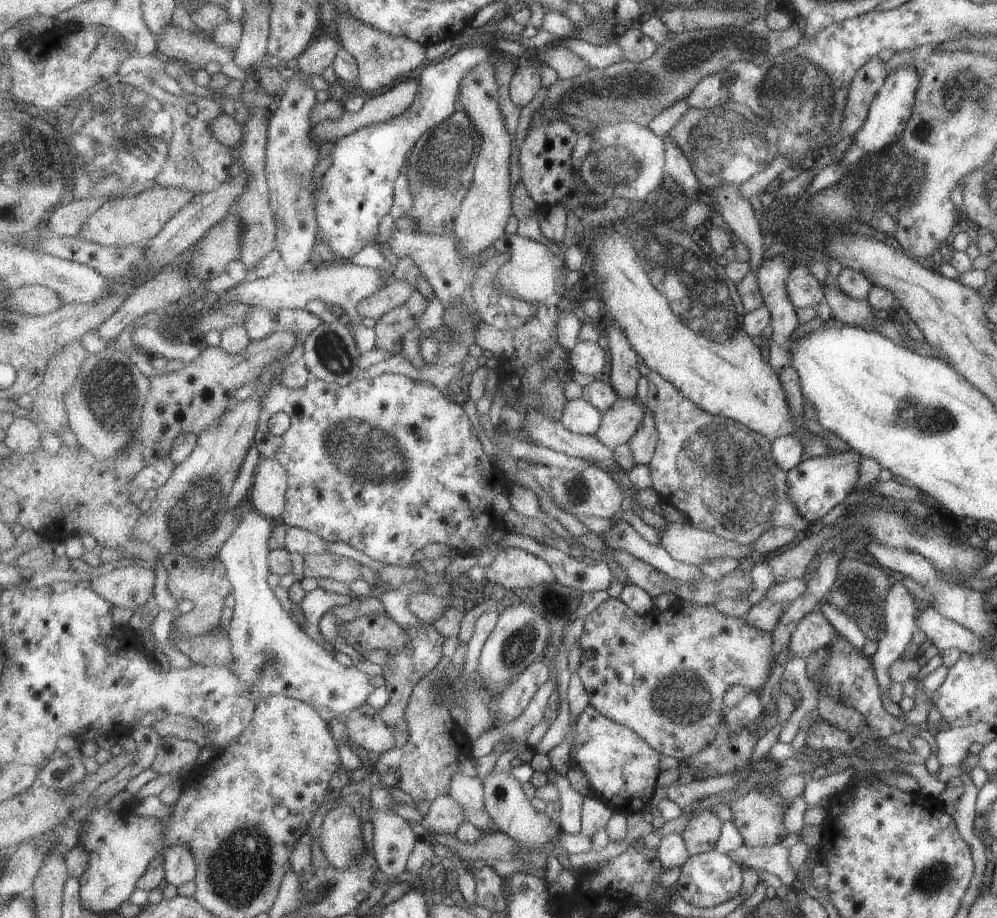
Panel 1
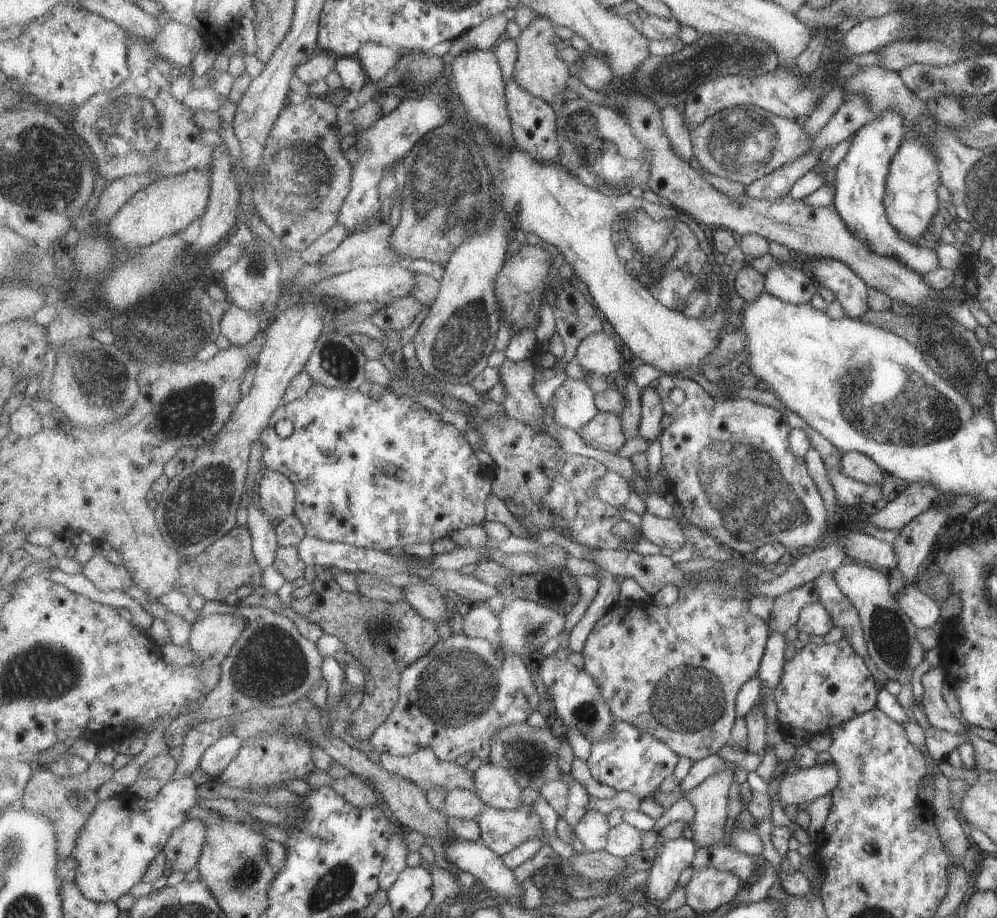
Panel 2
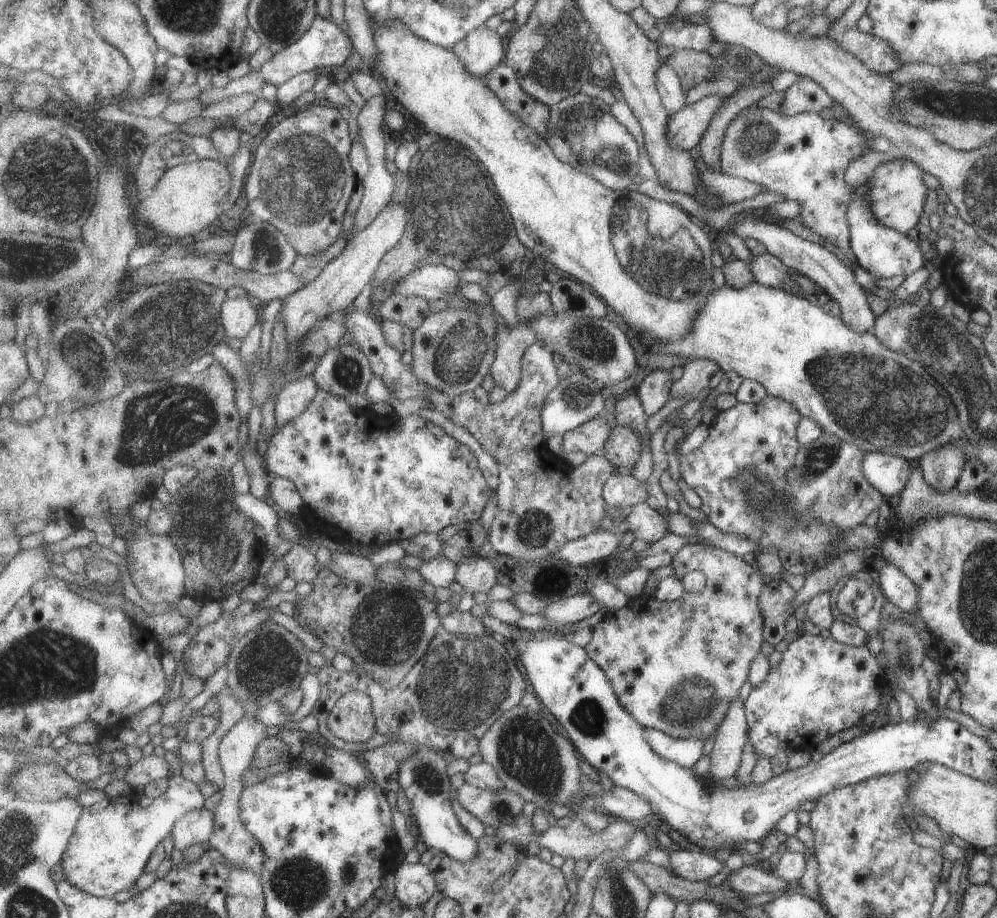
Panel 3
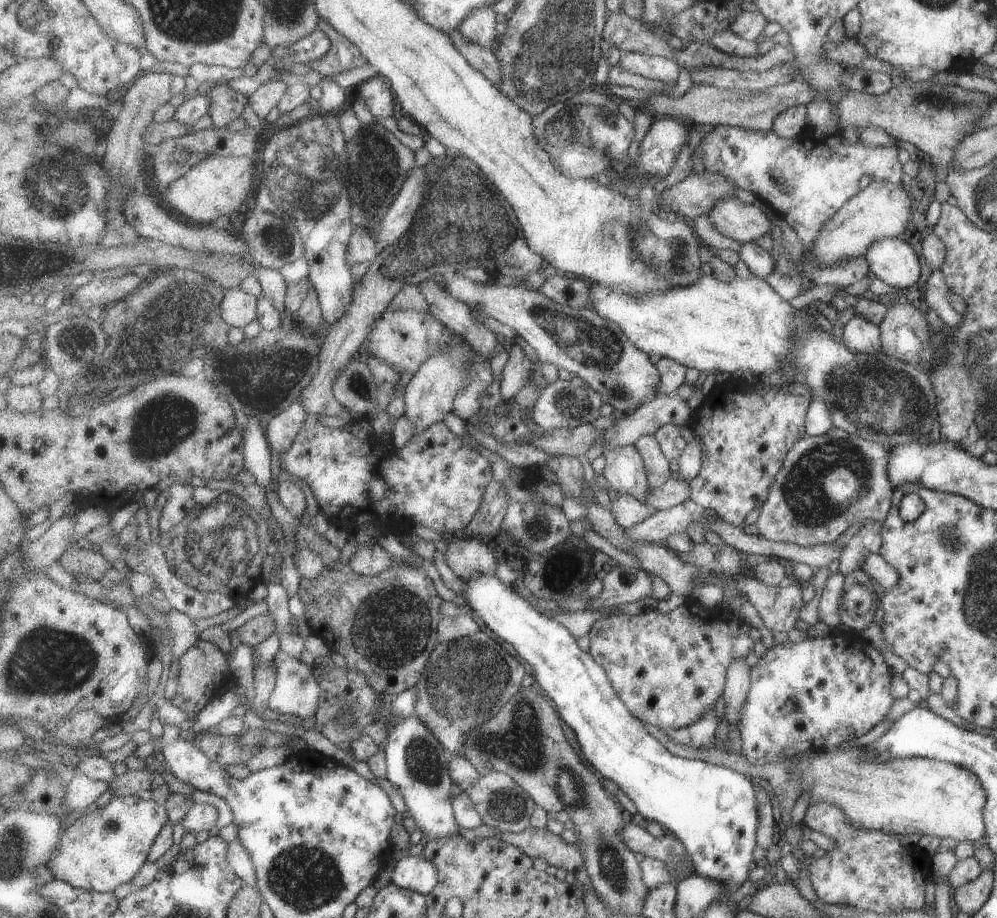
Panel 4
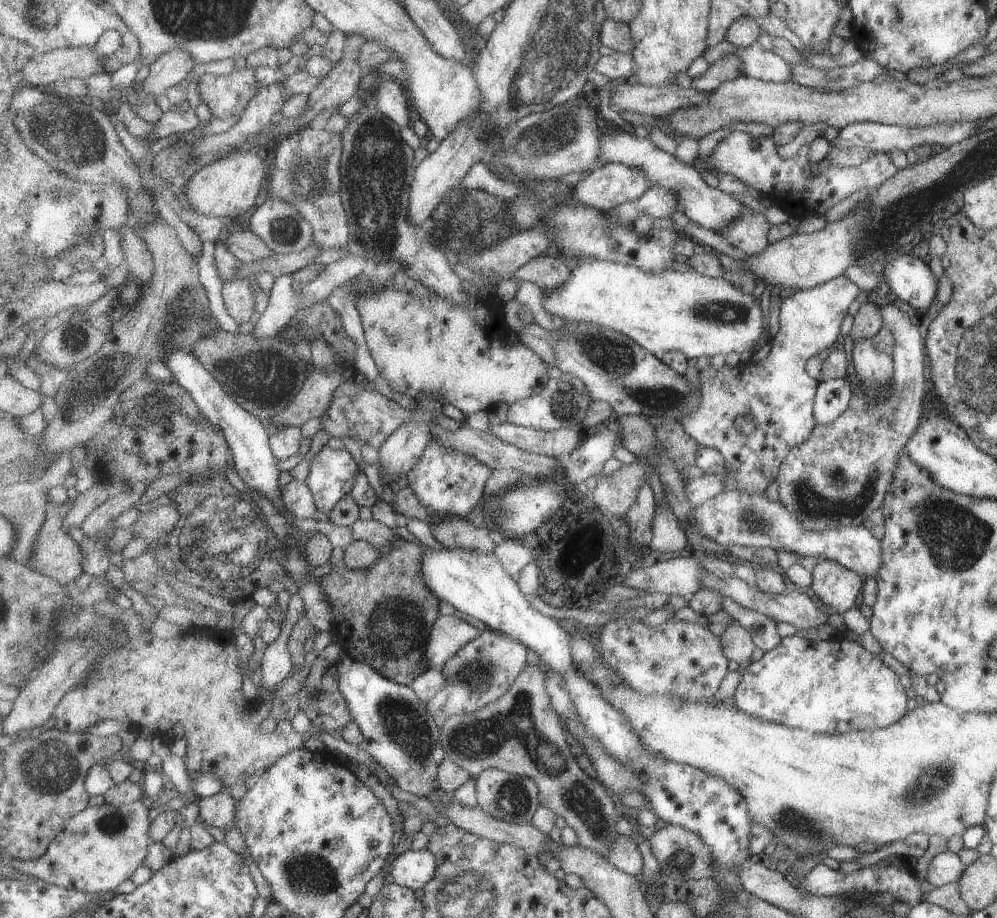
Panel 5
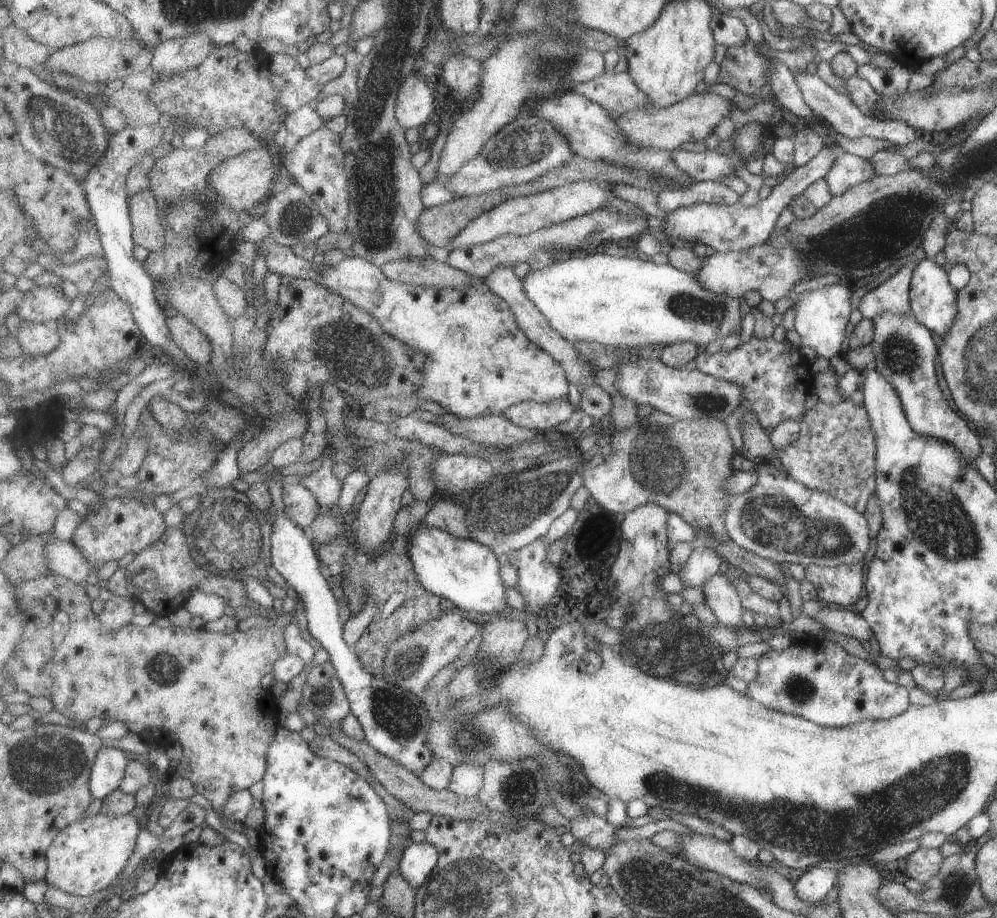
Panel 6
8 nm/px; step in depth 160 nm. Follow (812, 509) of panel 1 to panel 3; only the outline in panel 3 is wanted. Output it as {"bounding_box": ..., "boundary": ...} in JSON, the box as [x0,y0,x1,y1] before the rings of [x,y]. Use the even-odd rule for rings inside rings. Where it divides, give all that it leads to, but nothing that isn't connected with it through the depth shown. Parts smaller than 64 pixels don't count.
{"bounding_box":[863,451,914,502],"boundary":[[[872,451],[863,458],[863,473],[867,481],[879,490],[887,501],[894,502],[910,481],[914,466],[909,460],[889,452]]]}

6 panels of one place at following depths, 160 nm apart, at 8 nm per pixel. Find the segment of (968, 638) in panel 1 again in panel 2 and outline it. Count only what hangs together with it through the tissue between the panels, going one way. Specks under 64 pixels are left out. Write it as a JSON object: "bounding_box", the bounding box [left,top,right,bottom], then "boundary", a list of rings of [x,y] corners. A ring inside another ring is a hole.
{"bounding_box":[898,583,940,628],"boundary":[[[910,583],[898,596],[899,607],[910,617],[917,628],[930,628],[940,617],[940,604],[922,593],[917,583]]]}

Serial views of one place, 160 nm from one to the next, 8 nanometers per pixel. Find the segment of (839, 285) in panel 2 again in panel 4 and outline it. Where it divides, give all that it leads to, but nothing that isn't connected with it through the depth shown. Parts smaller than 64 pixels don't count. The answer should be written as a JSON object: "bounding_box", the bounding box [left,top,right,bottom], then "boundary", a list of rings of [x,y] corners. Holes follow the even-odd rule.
{"bounding_box":[708,196,882,354],"boundary":[[[735,196],[720,199],[708,215],[722,235],[740,243],[755,241],[771,230],[772,222],[760,207]],[[855,314],[844,326],[844,343],[858,353],[874,354],[882,352],[881,330],[879,326]]]}

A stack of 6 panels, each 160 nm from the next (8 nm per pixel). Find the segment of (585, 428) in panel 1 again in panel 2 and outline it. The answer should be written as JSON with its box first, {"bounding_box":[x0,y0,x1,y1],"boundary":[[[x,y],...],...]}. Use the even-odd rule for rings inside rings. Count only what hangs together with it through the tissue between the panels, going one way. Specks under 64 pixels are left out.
{"bounding_box":[556,377,600,432],"boundary":[[[570,377],[556,392],[556,422],[579,432],[600,414],[598,392],[585,379]]]}

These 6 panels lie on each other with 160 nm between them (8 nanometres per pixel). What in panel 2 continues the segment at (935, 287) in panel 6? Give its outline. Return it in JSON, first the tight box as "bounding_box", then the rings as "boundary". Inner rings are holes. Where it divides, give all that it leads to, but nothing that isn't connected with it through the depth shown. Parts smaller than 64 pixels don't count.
{"bounding_box":[832,109,938,275],"boundary":[[[888,109],[880,118],[870,120],[870,122],[862,125],[856,132],[853,138],[849,151],[836,167],[834,174],[834,188],[835,199],[832,207],[838,210],[840,216],[843,218],[846,226],[856,234],[857,238],[867,242],[871,246],[871,250],[876,254],[884,255],[888,258],[899,260],[901,263],[906,264],[914,272],[919,272],[921,275],[938,267],[938,255],[935,253],[935,246],[920,247],[915,242],[911,243],[908,240],[902,240],[898,236],[899,231],[895,227],[890,226],[889,218],[886,218],[886,204],[883,202],[886,196],[886,182],[887,174],[890,172],[892,160],[895,154],[899,152],[900,145],[903,142],[906,134],[906,120],[895,109]]]}

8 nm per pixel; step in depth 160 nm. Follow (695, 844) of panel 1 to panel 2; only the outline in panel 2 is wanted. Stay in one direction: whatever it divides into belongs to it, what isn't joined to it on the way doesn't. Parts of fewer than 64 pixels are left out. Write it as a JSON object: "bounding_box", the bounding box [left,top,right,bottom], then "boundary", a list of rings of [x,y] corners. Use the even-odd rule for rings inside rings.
{"bounding_box":[687,769,735,847],"boundary":[[[731,769],[718,771],[700,786],[687,792],[697,814],[694,820],[694,840],[698,846],[714,847],[727,842],[724,834],[728,812],[728,789],[735,781]]]}

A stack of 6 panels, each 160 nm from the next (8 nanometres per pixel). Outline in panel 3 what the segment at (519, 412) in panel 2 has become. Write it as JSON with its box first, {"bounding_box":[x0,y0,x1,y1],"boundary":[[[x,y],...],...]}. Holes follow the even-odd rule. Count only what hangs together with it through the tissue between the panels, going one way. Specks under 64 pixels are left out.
{"bounding_box":[491,320,539,393],"boundary":[[[531,320],[519,323],[513,329],[500,326],[498,332],[497,359],[491,373],[499,386],[511,393],[522,384],[525,354],[539,338],[531,327]]]}

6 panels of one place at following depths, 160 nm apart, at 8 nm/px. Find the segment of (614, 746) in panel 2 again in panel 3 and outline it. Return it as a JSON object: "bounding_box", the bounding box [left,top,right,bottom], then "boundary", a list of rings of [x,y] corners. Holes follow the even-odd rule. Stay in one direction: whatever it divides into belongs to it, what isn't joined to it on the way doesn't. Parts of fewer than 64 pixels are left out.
{"bounding_box":[647,727,704,767],"boundary":[[[647,727],[647,739],[651,742],[653,749],[671,761],[679,762],[685,767],[693,767],[702,760],[704,756],[704,739],[692,737],[689,739],[674,738],[663,730]]]}

